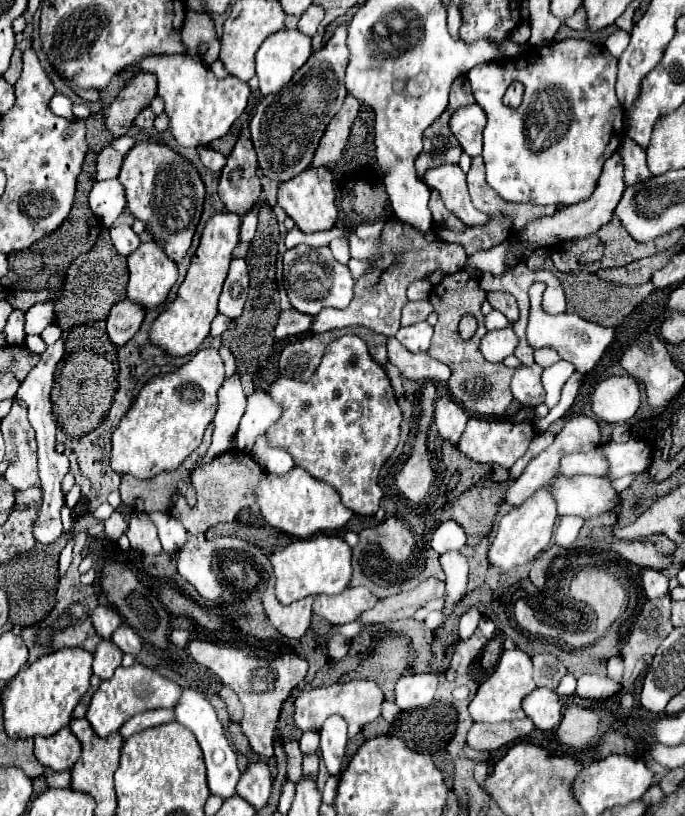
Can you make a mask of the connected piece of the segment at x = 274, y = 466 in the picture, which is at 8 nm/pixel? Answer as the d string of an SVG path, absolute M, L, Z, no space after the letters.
M258 436L250 454L268 474L274 474L274 476L284 476L296 466L288 452L284 452L282 448L270 448L264 436Z

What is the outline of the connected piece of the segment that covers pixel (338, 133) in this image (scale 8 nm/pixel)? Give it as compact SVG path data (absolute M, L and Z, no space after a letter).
M348 94L342 110L330 120L330 124L328 124L320 144L318 144L318 150L314 154L312 166L328 166L342 156L342 150L346 146L350 126L358 114L358 108L360 108L360 102Z

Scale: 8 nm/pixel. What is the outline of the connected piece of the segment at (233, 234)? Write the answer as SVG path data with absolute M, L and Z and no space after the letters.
M214 212L210 220L206 222L200 244L192 256L188 274L184 282L178 288L176 300L156 318L150 338L154 344L164 348L172 356L188 354L196 350L204 338L210 334L210 322L218 314L218 296L222 292L224 278L228 274L228 264L232 260L234 248L240 244L240 226L242 226L242 216L234 212Z

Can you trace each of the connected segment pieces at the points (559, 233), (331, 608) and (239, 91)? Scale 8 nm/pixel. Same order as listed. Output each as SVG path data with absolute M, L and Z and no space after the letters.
M612 154L606 160L606 164L604 164L604 170L602 170L602 174L598 178L594 194L588 200L578 202L574 206L560 208L554 218L542 218L542 220L530 222L522 232L514 234L514 238L520 238L522 242L536 244L536 246L554 246L558 240L568 242L568 240L586 238L586 236L594 234L598 228L602 228L604 224L608 224L612 220L612 212L614 212L618 200L622 198L622 192L624 192L624 166L622 166L622 158L620 158L620 154Z
M346 588L346 592L338 596L316 596L312 612L330 624L346 624L354 622L358 614L370 610L376 602L378 598L372 596L368 588Z
M160 54L148 56L140 70L154 72L158 78L158 96L164 100L164 114L170 120L170 132L174 140L184 148L196 148L210 144L216 138L228 134L234 120L244 112L250 96L246 82L238 78L218 80L214 72L186 54Z

